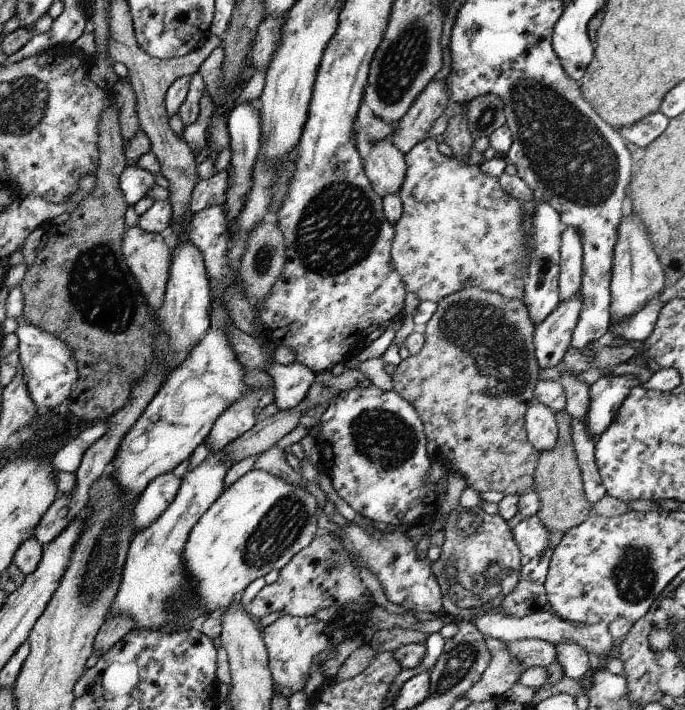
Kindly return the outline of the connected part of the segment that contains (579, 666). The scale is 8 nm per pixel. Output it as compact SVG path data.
M563 640L555 644L555 649L557 650L556 661L561 664L565 677L578 680L578 678L588 674L591 667L588 663L590 658L588 658L586 649L569 640Z

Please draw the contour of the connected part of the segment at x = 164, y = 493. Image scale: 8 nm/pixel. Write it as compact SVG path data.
M173 471L163 475L158 475L148 488L142 493L137 503L136 509L133 510L133 530L134 534L142 529L148 528L170 505L176 498L181 485L181 477L177 477Z

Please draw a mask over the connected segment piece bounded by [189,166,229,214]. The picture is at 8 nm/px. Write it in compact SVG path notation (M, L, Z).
M229 166L222 172L216 173L208 180L199 180L196 188L193 190L192 202L189 211L194 214L200 212L202 209L207 209L216 204L223 205L225 201L225 194L228 188L227 172Z

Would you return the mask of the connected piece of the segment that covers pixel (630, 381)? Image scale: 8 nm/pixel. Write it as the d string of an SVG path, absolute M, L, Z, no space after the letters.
M606 375L589 386L590 404L585 426L597 438L610 426L619 406L640 381L634 375Z

